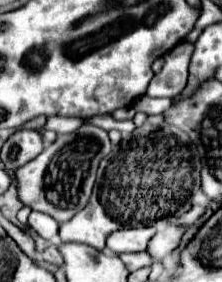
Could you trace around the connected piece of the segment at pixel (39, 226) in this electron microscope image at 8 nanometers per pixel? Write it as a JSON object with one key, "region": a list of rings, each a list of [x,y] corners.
{"region":[[[31,212],[29,216],[29,226],[45,240],[51,240],[55,242],[57,240],[57,234],[59,234],[59,224],[49,218],[47,214],[41,214],[41,212]]]}

